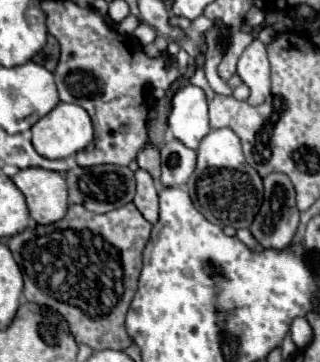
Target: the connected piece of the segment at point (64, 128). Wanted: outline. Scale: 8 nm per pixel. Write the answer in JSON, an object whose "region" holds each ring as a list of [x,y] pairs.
{"region":[[[60,102],[32,126],[32,144],[40,156],[68,158],[92,142],[92,122],[78,104]]]}

